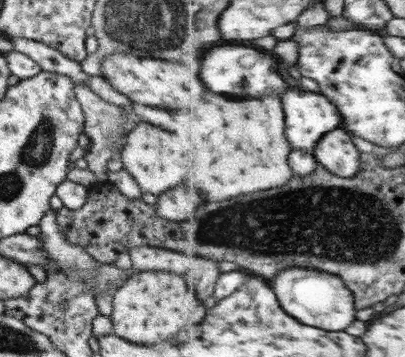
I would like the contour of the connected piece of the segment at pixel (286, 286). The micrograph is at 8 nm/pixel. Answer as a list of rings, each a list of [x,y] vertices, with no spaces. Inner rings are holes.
[[[304,267],[287,268],[285,271],[278,271],[278,274],[270,279],[270,285],[277,293],[278,300],[281,301],[282,308],[290,316],[297,317],[302,324],[315,325],[318,328],[330,330],[346,330],[357,316],[357,307],[354,293],[349,289],[342,277],[318,269],[309,269]]]

